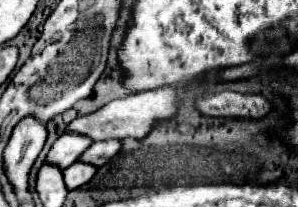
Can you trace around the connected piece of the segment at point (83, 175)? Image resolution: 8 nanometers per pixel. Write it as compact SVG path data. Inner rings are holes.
M75 162L69 168L65 168L65 184L69 190L75 190L83 184L87 184L97 172L97 166L85 164L85 162Z

